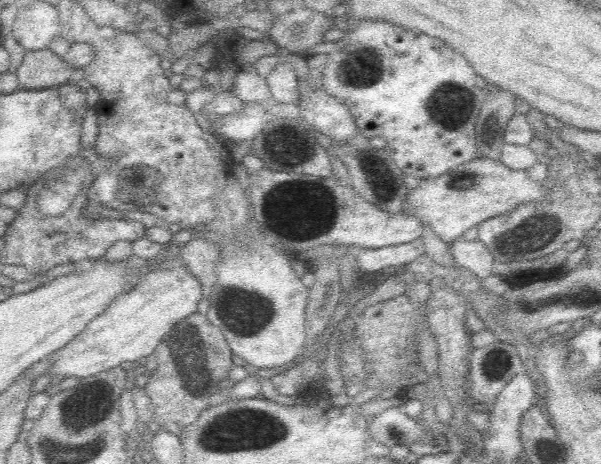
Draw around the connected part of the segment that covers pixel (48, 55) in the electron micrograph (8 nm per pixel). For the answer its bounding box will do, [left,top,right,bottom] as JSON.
[17,49,75,89]

